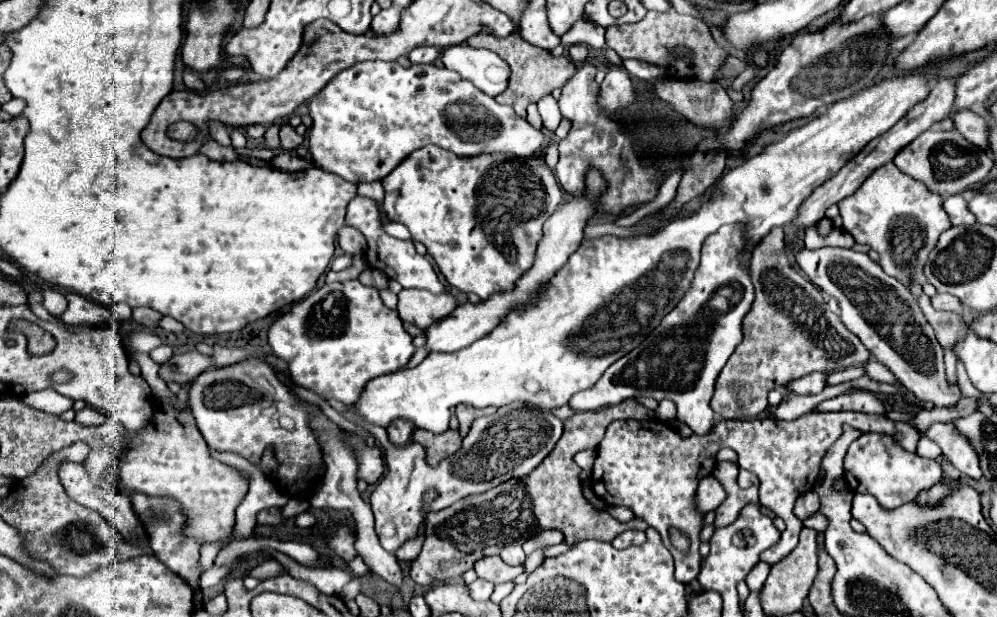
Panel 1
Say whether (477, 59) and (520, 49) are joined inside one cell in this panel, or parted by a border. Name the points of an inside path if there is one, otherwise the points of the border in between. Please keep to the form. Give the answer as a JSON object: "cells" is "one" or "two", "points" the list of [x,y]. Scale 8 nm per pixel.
{"cells":"two","points":[[467,43],[472,48],[490,49],[498,54],[502,60],[505,60],[505,63],[509,64],[511,74],[508,87],[496,99]]}

